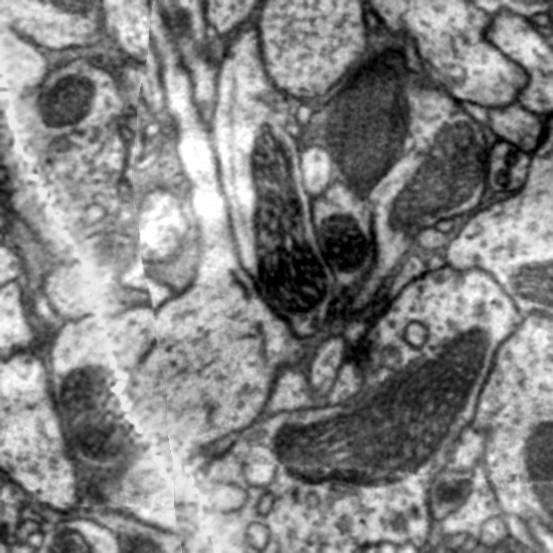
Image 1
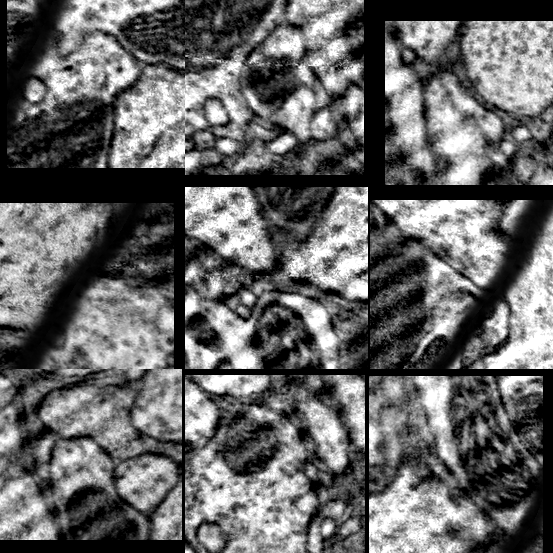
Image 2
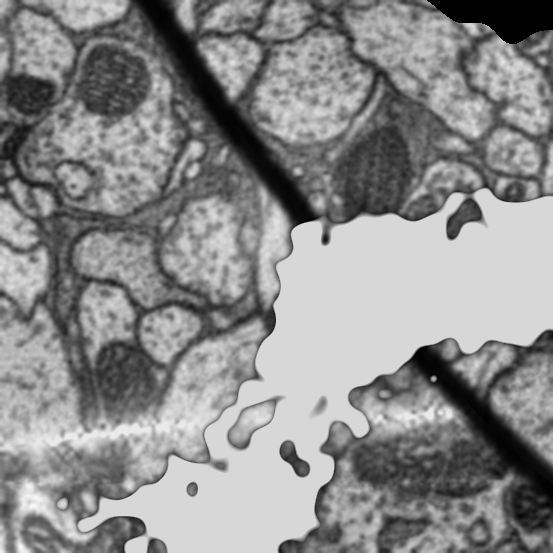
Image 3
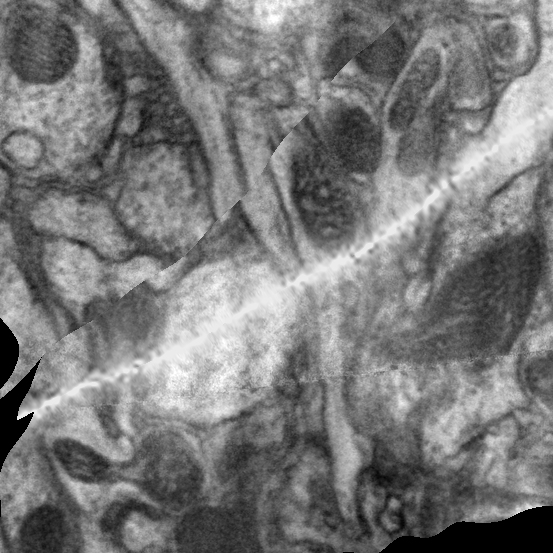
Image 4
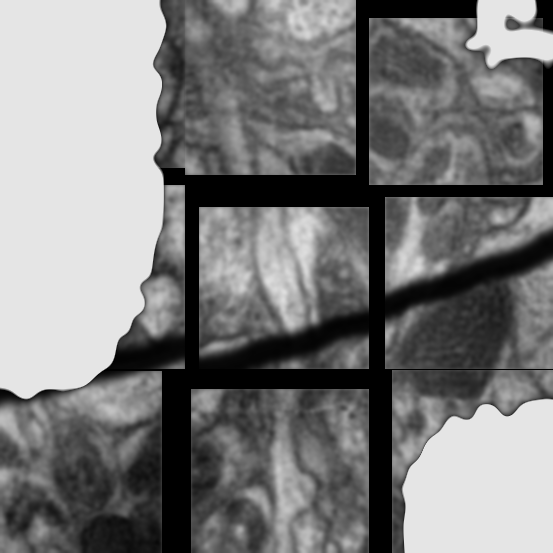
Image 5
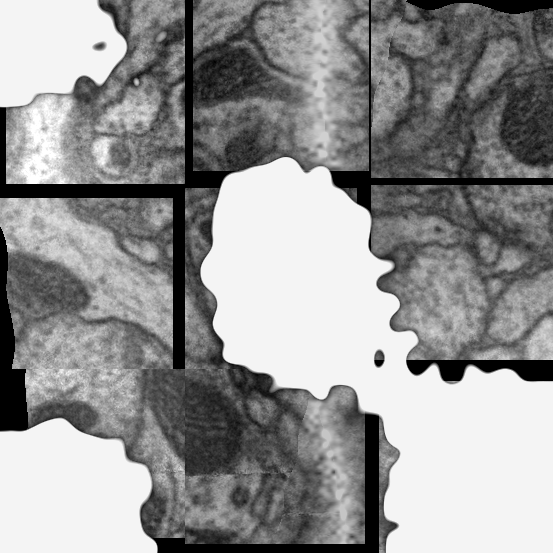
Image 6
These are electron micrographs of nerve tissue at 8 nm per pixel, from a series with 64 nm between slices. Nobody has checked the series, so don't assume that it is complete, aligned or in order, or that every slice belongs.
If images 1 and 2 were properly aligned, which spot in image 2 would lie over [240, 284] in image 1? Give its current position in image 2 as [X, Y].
[442, 476]

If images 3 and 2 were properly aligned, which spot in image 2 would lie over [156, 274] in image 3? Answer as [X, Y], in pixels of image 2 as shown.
[121, 425]

